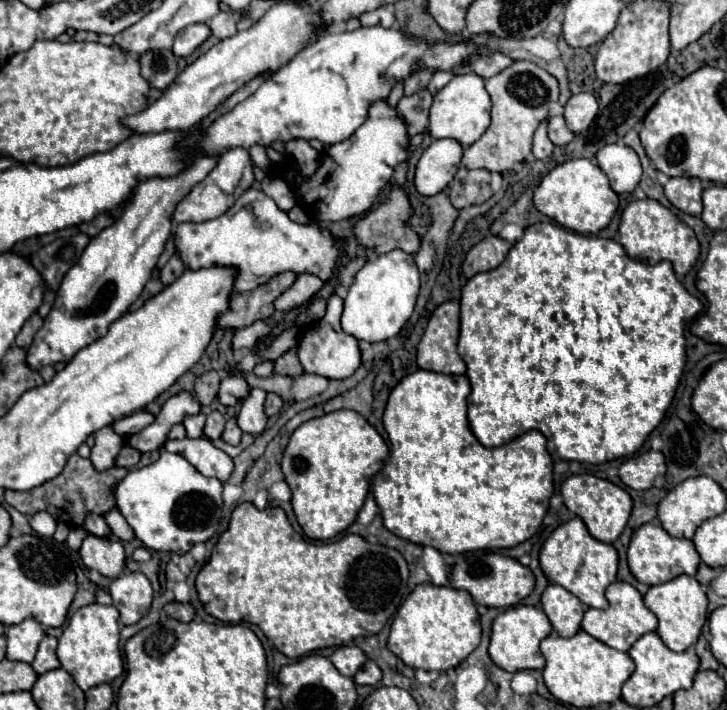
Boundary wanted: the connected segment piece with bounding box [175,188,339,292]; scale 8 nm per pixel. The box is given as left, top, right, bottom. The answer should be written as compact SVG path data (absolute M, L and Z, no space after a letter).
M249 188L237 200L237 204L219 218L199 224L179 224L175 230L175 248L185 268L189 270L211 266L235 268L235 292L247 292L249 288L257 288L257 284L263 284L265 280L269 280L269 276L285 270L293 270L297 274L311 272L327 282L333 276L335 258L339 256L335 248L335 238L329 230L317 228L317 224L305 226L293 222L287 212L279 210L265 192L255 188Z

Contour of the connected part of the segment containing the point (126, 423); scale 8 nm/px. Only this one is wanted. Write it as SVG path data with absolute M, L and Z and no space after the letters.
M135 412L135 414L131 414L131 416L125 416L125 418L117 420L117 422L113 424L113 430L115 430L119 436L127 438L127 436L131 436L131 434L141 432L141 430L147 428L149 424L153 424L153 420L155 420L155 416L149 414L149 412Z

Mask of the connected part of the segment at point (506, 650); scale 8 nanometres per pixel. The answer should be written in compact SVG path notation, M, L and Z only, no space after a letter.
M513 606L513 608L501 612L493 622L489 656L499 668L503 668L507 672L543 668L545 658L539 650L539 642L543 638L547 638L551 634L551 630L553 630L553 626L543 610L539 610L535 606Z

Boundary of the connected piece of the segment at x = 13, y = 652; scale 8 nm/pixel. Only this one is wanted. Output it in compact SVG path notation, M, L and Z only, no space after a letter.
M23 620L21 624L9 626L7 636L7 658L19 662L31 662L37 654L37 646L45 636L43 628L35 620Z

